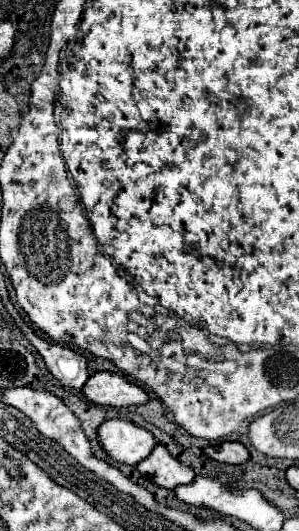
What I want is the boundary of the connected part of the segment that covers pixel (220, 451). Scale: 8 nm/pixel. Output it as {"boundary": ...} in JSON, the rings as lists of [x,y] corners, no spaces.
{"boundary":[[[222,441],[216,445],[208,445],[204,453],[220,463],[230,463],[230,465],[242,465],[250,459],[248,449],[238,441]]]}

